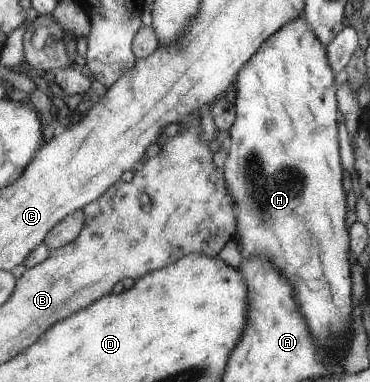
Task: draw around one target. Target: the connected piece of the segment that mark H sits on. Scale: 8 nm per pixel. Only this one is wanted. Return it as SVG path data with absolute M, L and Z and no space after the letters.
M303 16L296 20L290 20L279 31L266 39L258 48L257 53L245 64L245 67L237 73L234 86L236 97L233 103L235 118L229 129L229 146L226 160L223 164L225 184L229 195L232 197L234 212L236 213L236 226L238 234L238 247L242 260L248 260L252 256L266 256L270 264L288 278L294 284L294 296L298 296L298 312L305 318L305 324L309 328L309 334L316 345L319 358L330 358L338 361L342 359L350 348L352 336L350 336L350 312L352 312L352 300L350 300L350 264L348 264L348 232L344 226L344 192L342 192L342 170L340 170L340 158L338 158L338 140L336 140L336 100L334 100L334 76L326 57L325 46L314 36L313 30Z

